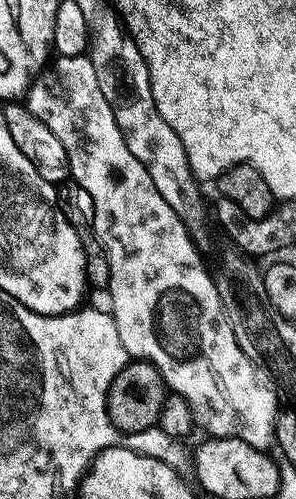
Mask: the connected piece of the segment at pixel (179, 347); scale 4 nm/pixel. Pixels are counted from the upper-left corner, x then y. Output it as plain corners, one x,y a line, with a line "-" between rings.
87,55
58,56
35,76
27,90
25,106
37,121
45,121
45,125
53,129
57,141
65,145
70,178
76,179
80,189
91,198
89,210
95,235
109,261
109,285
106,288
111,294
109,313
115,318
117,333
123,335
121,345
125,345
128,356
135,361
153,364
167,384
168,392
185,397
191,416
207,423
208,436
214,431
223,431
220,439
240,439
258,451
267,451
275,443
277,396
266,382
263,384
259,380
260,368
256,360
250,359
241,345
237,345
237,337
233,337
214,278
195,248
196,240
181,217
169,209
165,197
157,193
157,185
153,185
145,165
129,153
129,145
125,145
125,137
121,137
121,129
117,129
113,108
101,94
101,85
97,85
93,61

